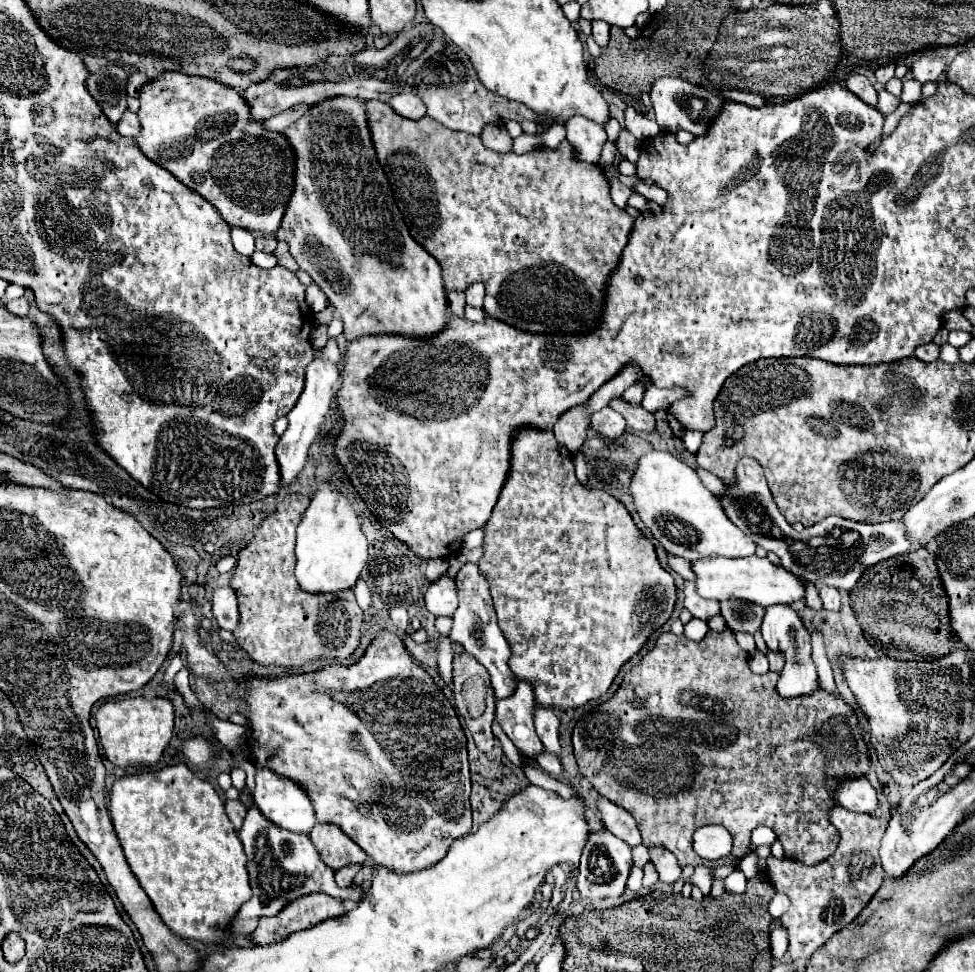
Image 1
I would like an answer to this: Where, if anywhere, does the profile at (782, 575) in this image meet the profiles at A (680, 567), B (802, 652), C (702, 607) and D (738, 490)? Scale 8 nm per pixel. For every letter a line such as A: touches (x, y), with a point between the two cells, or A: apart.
A: touches (691, 570)
B: touches (777, 603)
C: touches (701, 595)
D: touches (788, 570)

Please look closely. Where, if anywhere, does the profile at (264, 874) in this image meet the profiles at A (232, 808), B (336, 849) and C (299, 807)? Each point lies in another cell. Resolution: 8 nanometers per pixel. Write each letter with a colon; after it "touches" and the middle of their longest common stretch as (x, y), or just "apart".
A: touches (243, 820)
B: touches (319, 856)
C: touches (277, 825)

